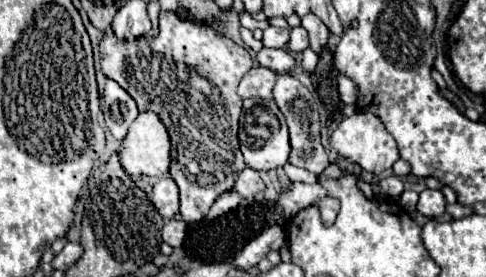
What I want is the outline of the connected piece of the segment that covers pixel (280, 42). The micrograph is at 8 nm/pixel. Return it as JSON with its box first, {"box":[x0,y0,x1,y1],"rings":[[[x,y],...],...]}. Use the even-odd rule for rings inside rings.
{"box":[264,27,288,47],"rings":[[[268,27],[264,29],[264,47],[286,47],[288,45],[288,29],[278,29],[278,27]]]}

